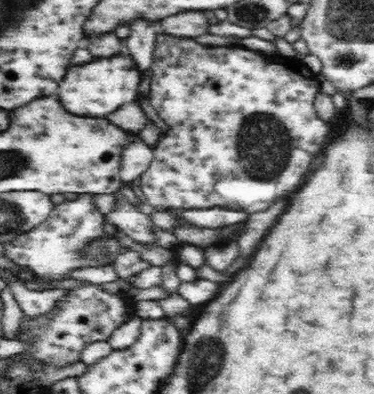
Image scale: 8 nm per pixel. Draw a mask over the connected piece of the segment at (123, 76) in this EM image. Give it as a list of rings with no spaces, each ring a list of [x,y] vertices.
[[[115,56],[105,59],[97,59],[93,63],[81,65],[81,67],[71,67],[67,71],[63,83],[59,83],[57,97],[61,105],[73,115],[93,119],[105,119],[111,114],[115,114],[117,109],[123,105],[131,103],[137,99],[139,83],[141,83],[140,73],[135,69],[135,63],[130,57]]]

